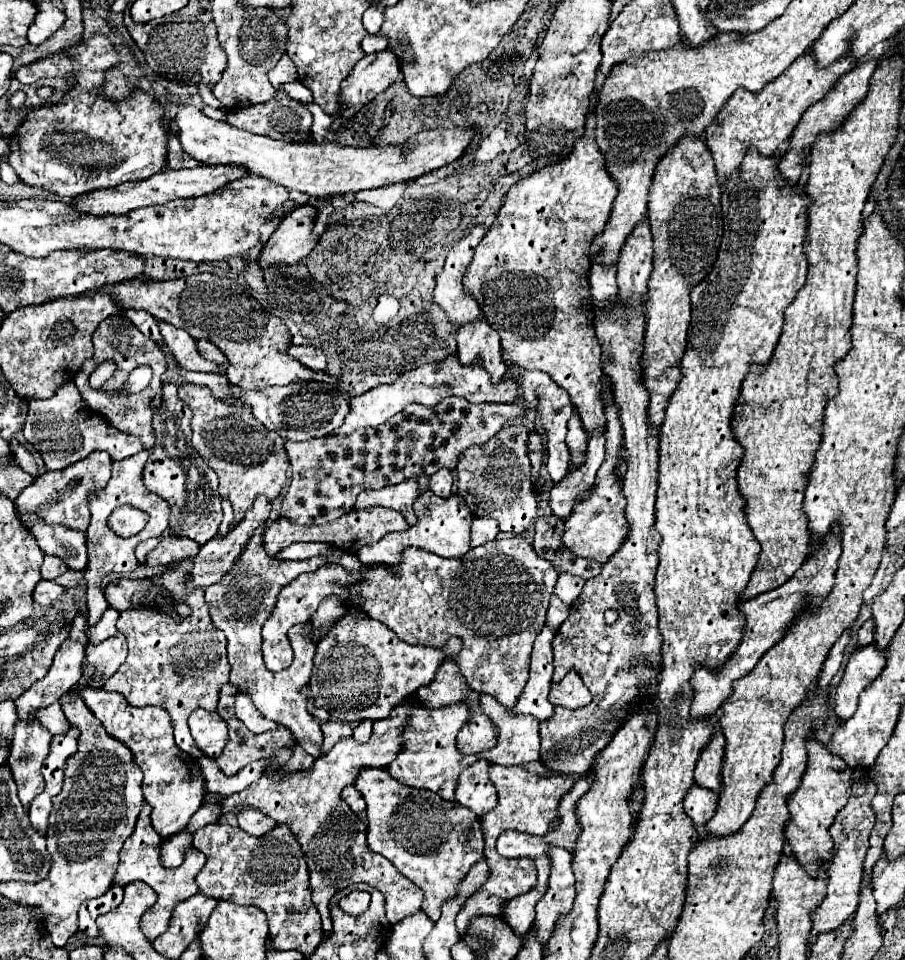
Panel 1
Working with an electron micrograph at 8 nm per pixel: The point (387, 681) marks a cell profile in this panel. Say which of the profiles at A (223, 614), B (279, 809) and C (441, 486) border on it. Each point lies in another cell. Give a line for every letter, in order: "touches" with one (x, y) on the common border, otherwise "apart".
A: touches (312, 664)
B: touches (390, 712)
C: apart

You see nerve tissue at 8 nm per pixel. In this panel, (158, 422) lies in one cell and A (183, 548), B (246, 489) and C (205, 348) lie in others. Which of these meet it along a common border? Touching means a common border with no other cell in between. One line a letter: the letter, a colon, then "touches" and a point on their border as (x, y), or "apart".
A: touches (184, 536)
B: touches (193, 445)
C: apart

